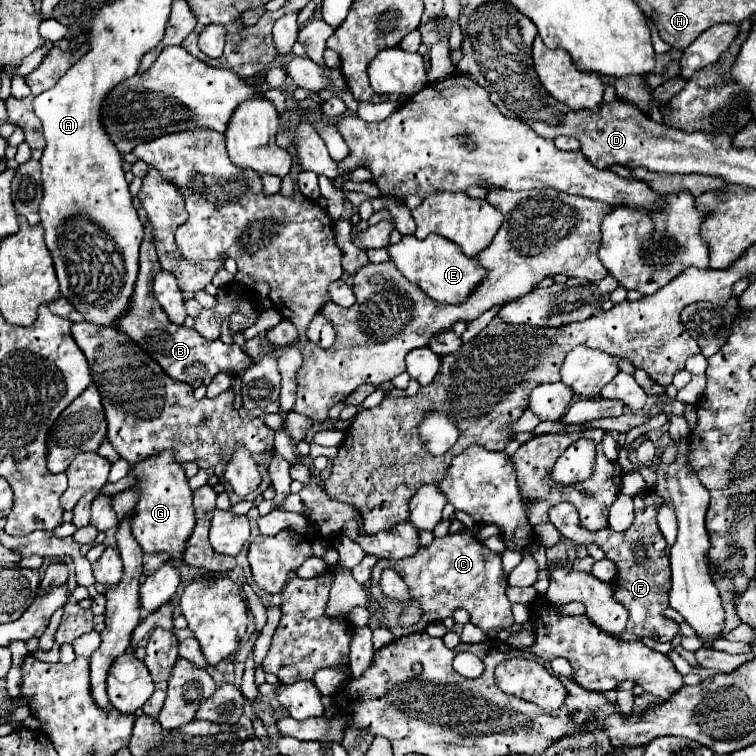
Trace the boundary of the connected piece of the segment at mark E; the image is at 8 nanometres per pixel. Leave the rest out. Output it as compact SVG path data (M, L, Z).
M430 234L424 240L418 240L416 236L402 236L398 244L390 244L386 250L396 268L436 302L460 304L484 278L484 268L474 258L464 256L454 242L438 234Z

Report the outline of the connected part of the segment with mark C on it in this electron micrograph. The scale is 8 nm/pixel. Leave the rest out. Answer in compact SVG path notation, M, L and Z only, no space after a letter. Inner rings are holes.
M470 532L448 534L444 538L436 538L430 548L420 548L412 558L390 562L390 566L402 576L408 584L412 598L422 604L422 620L408 628L398 626L394 620L390 631L396 639L409 634L425 631L428 624L442 622L452 616L458 608L468 610L470 622L484 630L490 638L492 634L514 624L510 612L510 600L506 598L506 574L502 570L500 556L490 552L484 544L480 544Z

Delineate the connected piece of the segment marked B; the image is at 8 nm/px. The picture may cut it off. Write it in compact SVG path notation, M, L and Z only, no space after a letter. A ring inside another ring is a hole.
M148 224L144 228L144 240L140 248L140 272L134 286L134 296L130 298L130 306L126 314L114 322L114 328L124 332L140 348L144 348L144 352L148 352L148 356L152 356L172 380L186 382L192 388L198 388L200 384L208 386L214 374L218 372L228 372L228 376L238 376L242 370L246 370L252 364L252 358L238 344L206 340L204 336L200 336L196 328L176 326L168 320L166 312L160 308L160 304L152 296L152 276L154 276L156 264L158 264L158 256L152 244L152 226Z

